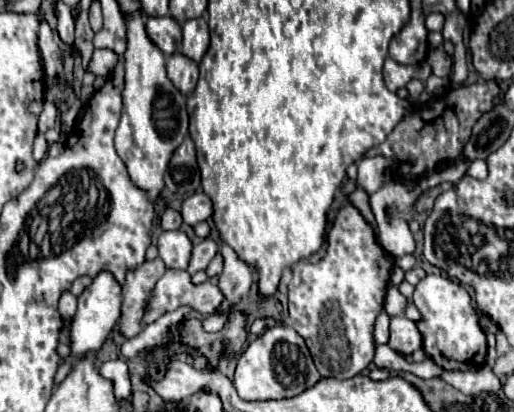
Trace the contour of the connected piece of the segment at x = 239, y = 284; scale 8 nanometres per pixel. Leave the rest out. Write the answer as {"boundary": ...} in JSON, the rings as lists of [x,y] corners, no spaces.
{"boundary":[[[221,243],[219,253],[225,259],[225,269],[219,279],[219,287],[221,291],[225,291],[225,303],[221,303],[221,309],[227,309],[229,305],[239,303],[241,297],[249,293],[255,267],[239,259],[239,255],[227,243]]]}

